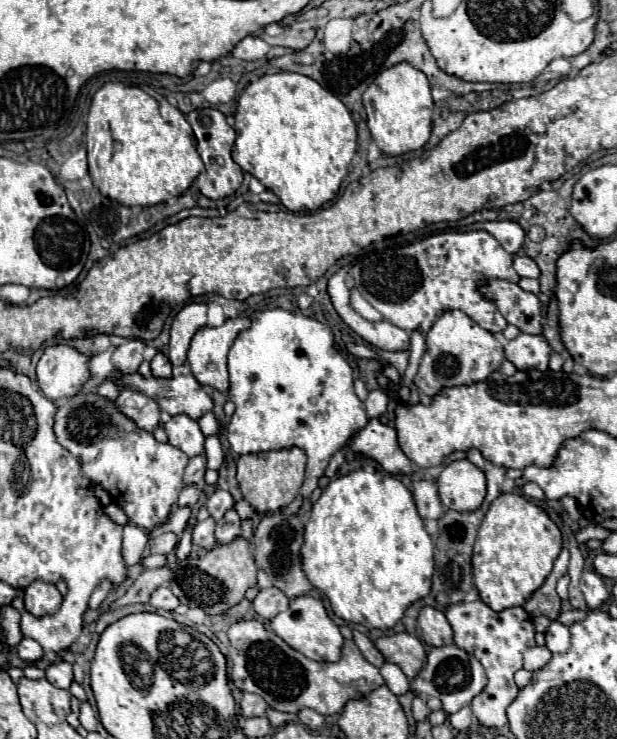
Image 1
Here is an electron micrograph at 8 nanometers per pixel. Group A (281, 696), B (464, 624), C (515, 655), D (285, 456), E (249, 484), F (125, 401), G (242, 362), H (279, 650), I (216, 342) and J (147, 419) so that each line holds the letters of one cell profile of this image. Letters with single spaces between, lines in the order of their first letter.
A H
B C
D E
F J
G
I

